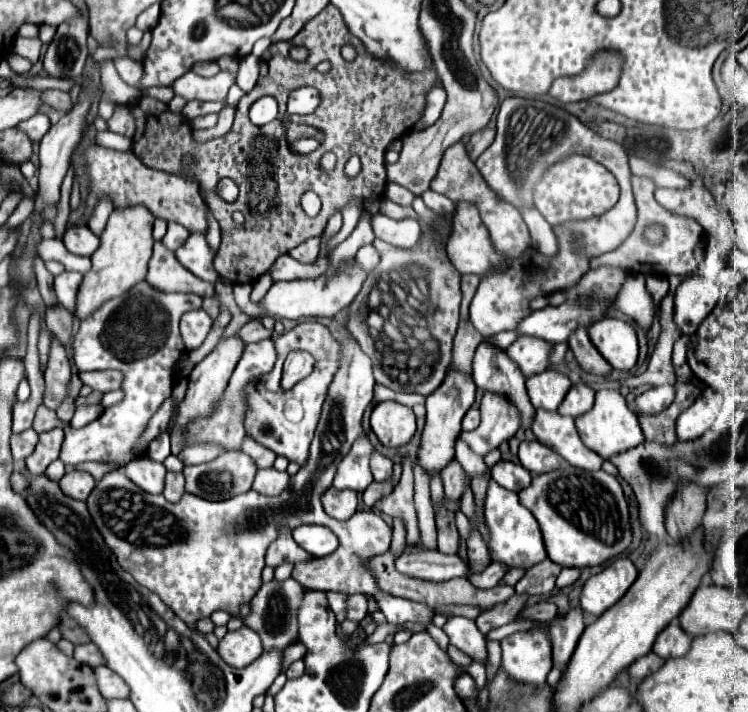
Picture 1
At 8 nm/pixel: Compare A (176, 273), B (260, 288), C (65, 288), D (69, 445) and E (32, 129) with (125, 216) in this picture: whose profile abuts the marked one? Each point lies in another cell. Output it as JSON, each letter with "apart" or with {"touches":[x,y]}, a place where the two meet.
{"A":{"touches":[149,260]},"B":"apart","C":{"touches":[77,293]},"D":{"touches":[112,298]},"E":"apart"}

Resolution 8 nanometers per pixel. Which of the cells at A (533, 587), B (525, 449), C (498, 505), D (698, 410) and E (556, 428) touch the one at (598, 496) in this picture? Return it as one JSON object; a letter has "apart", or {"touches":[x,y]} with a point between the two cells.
{"A":{"touches":[555,562]},"B":{"touches":[549,471]},"C":{"touches":[537,524]},"D":"apart","E":{"touches":[581,468]}}

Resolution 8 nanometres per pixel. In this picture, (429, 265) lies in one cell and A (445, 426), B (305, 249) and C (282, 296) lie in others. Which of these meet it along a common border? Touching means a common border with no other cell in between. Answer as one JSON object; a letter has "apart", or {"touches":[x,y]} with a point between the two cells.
{"A":{"touches":[439,385]},"B":"apart","C":{"touches":[358,292]}}

